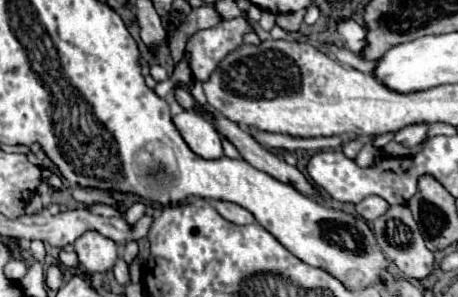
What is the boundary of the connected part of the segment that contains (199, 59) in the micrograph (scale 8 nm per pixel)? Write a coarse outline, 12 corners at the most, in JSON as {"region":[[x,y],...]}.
{"region":[[234,18],[196,32],[186,44],[194,78],[206,82],[252,28]]}

